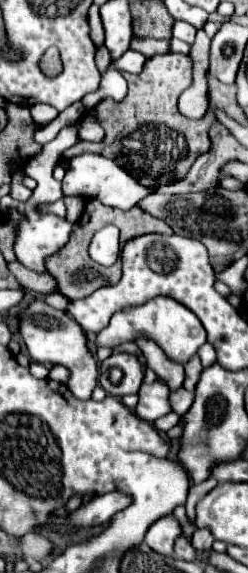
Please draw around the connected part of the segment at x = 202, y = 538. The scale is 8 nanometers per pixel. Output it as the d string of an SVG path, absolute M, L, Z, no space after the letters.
M197 528L195 530L195 534L193 534L193 546L197 548L197 550L207 550L207 548L211 548L211 544L213 544L213 534L209 532L209 528Z

